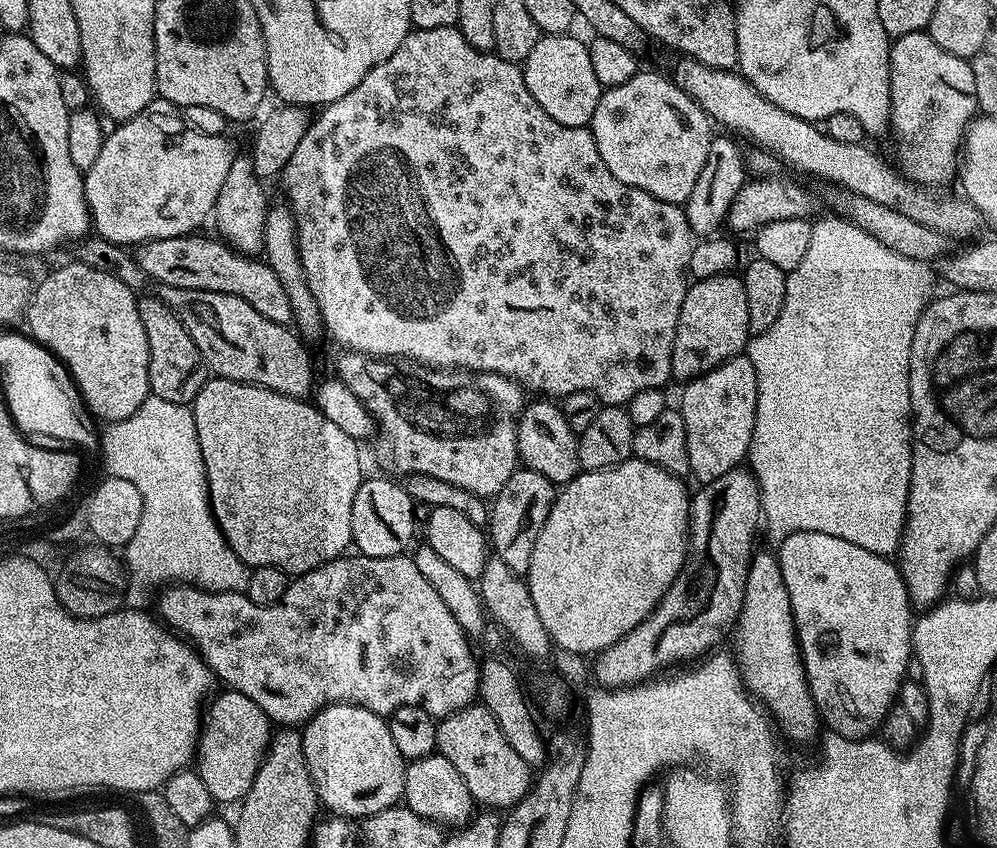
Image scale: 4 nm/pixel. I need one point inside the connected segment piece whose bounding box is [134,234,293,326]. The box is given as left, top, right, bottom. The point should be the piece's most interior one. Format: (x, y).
(194, 261)

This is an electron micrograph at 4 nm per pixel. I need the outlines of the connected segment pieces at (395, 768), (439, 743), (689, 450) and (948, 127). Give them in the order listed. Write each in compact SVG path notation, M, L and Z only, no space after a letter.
M327 704L321 708L311 720L307 721L302 728L302 750L304 751L304 764L308 768L308 773L312 779L312 785L316 787L316 798L321 805L324 804L329 809L329 813L345 818L363 818L365 816L373 816L387 808L395 808L401 803L404 795L404 783L406 782L406 774L404 773L406 761L402 754L398 754L398 746L394 742L394 738L390 735L390 726L385 717L379 716L376 712L366 710L357 704Z
M479 702L467 704L437 723L436 752L462 774L462 782L466 782L473 801L484 804L480 806L488 810L512 809L534 783L533 769L522 762L522 757L506 742L506 734L502 734L502 726L498 726L494 714Z
M741 354L730 358L724 364L719 364L714 370L710 370L706 374L697 376L696 379L687 381L683 385L684 393L680 396L680 405L678 405L678 411L682 422L686 426L686 454L690 458L690 466L688 467L689 473L694 477L697 476L697 481L700 484L709 484L714 482L714 478L722 478L722 474L726 474L730 470L741 467L745 463L744 455L748 452L748 447L752 444L752 439L757 435L754 430L754 422L756 421L756 375L754 374L754 366L748 361L747 355Z
M927 31L911 32L905 36L895 37L888 49L888 61L892 103L890 132L893 137L896 135L896 156L900 159L899 171L916 184L948 186L958 172L964 133L978 112L974 70L971 63L961 56L942 50L942 46L938 46L938 42L934 42L934 38L929 36Z

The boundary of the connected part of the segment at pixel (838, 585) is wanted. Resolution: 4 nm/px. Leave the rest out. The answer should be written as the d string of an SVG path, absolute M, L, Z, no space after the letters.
M795 532L790 534L782 542L782 559L780 561L780 569L784 575L784 581L786 582L786 590L790 594L790 606L792 607L792 621L796 624L796 638L800 641L800 661L804 663L804 673L808 679L808 689L810 694L814 698L816 703L816 711L822 721L823 727L827 729L828 732L836 732L842 738L847 740L867 740L879 729L880 725L884 722L884 715L887 714L892 708L894 701L897 699L900 685L904 683L906 679L906 673L904 671L908 668L908 660L910 664L910 657L913 655L912 650L912 625L914 623L914 608L908 599L908 591L904 586L904 580L900 576L900 571L897 568L897 565L893 563L889 557L879 556L874 554L870 550L862 550L862 546L854 546L854 542L846 542L846 538L834 538L834 534L818 534L817 532Z

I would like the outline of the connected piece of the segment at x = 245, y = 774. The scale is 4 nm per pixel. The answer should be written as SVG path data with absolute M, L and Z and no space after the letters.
M224 690L221 696L215 696L211 697L212 705L210 700L202 720L194 768L199 772L202 782L206 782L206 790L210 790L217 805L235 805L243 801L250 790L268 751L268 741L274 728L268 715L254 702L250 702L246 694Z

